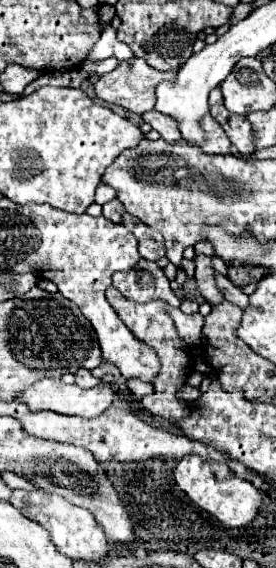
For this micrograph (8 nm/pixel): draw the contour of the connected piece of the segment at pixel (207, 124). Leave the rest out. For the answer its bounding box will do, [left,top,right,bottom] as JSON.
[201,113,229,155]

